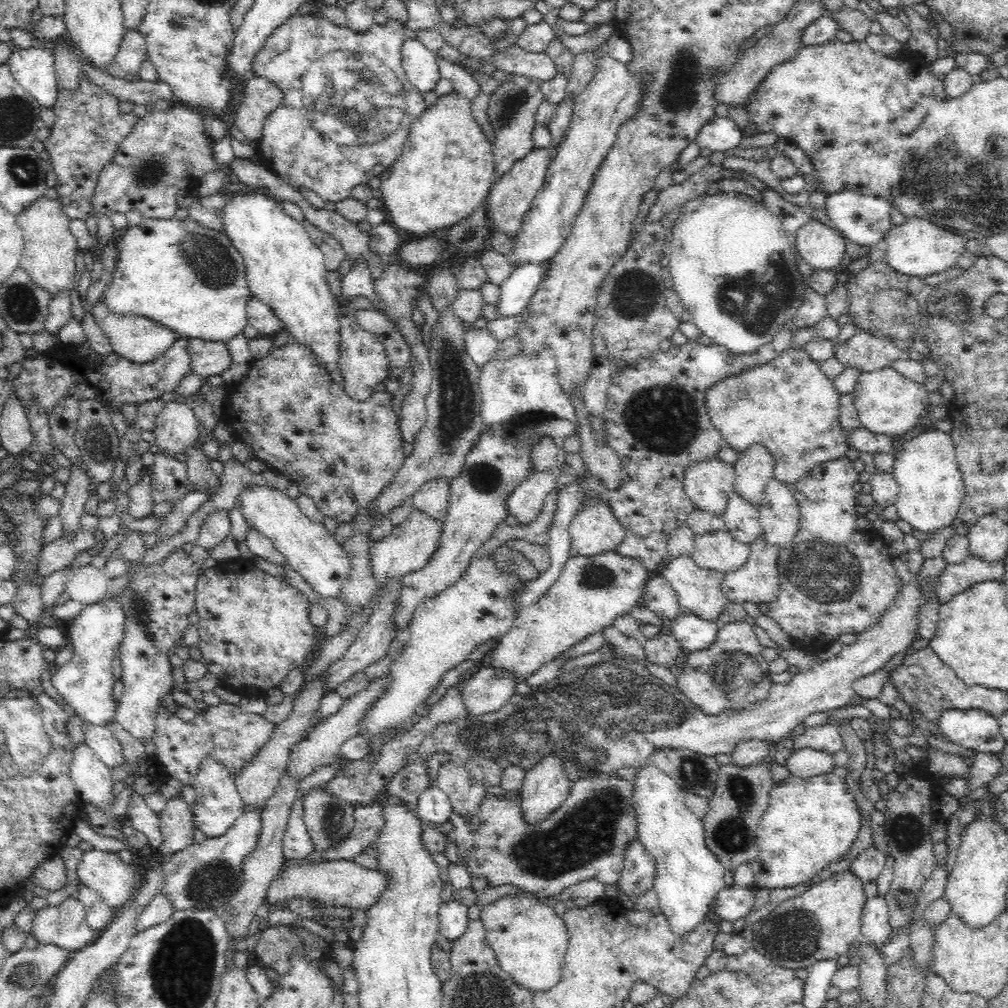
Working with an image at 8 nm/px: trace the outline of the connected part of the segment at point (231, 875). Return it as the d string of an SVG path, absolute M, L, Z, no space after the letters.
M243 804L244 812L225 832L201 844L193 843L184 850L163 859L163 887L159 890L170 902L172 910L187 908L220 910L241 887L241 864L257 845L261 827L261 810Z

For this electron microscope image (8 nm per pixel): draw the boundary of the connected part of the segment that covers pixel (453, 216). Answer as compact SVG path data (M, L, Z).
M452 91L439 96L436 104L428 107L411 125L402 154L391 164L379 190L384 196L384 206L388 208L390 222L394 222L392 226L416 236L426 236L440 228L446 230L446 226L452 227L470 216L485 200L495 182L493 145L475 122L469 98Z

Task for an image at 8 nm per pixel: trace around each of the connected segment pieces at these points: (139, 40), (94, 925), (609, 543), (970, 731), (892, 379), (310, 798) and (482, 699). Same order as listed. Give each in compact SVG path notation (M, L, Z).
M138 30L126 31L118 54L114 56L112 66L107 73L114 78L124 79L128 74L137 75L140 65L147 57L147 45L144 36Z
M81 882L77 887L77 898L84 905L86 923L94 931L104 930L114 918L113 908L96 891Z
M584 494L580 501L582 506L567 531L571 546L584 557L615 551L616 546L622 544L625 531L618 518L614 517L609 500L597 494Z
M950 709L937 720L944 737L976 752L1002 752L1007 744L999 730L999 720L984 709Z
M891 366L861 373L852 393L861 426L870 432L891 437L904 434L920 423L920 414L929 401L929 392L923 383L902 376Z
M326 785L310 790L303 798L303 820L315 852L338 846L350 834L355 825L354 809Z
M491 666L470 673L459 684L467 714L473 717L500 710L512 694L523 689L514 677L511 672L497 672Z

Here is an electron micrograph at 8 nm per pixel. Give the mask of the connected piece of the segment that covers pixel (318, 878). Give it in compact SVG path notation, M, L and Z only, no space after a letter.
M333 860L312 863L288 863L285 869L276 875L267 888L265 902L268 904L281 904L288 898L302 898L318 900L330 906L346 906L346 908L359 908L367 910L380 898L382 892L388 887L388 873L376 869L362 867L354 860Z

